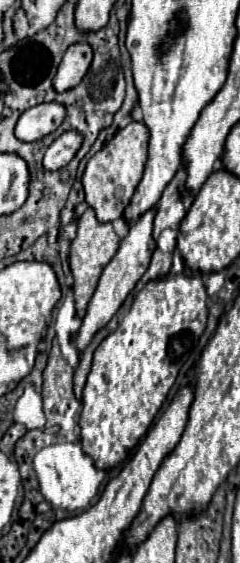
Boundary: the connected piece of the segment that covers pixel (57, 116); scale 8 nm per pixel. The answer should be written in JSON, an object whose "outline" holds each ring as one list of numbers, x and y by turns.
{"outline":[[40,103,26,109,16,123,16,137,20,141,32,143,48,133,56,131,64,121,64,107,60,103]]}

